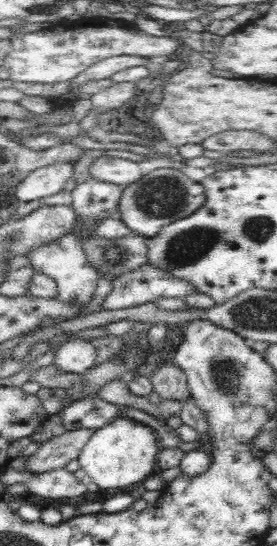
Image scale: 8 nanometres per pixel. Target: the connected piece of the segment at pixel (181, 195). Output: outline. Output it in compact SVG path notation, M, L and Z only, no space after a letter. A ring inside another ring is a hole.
M158 168L140 176L122 191L119 214L133 234L152 238L163 226L190 216L204 203L204 187L201 183L193 181L177 169Z

